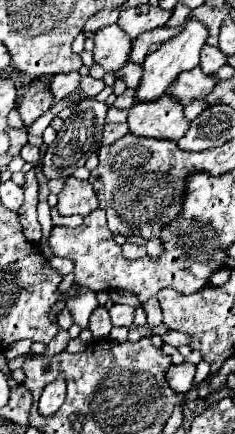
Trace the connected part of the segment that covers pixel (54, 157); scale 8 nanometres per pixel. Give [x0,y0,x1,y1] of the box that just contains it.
[43,98,109,178]

